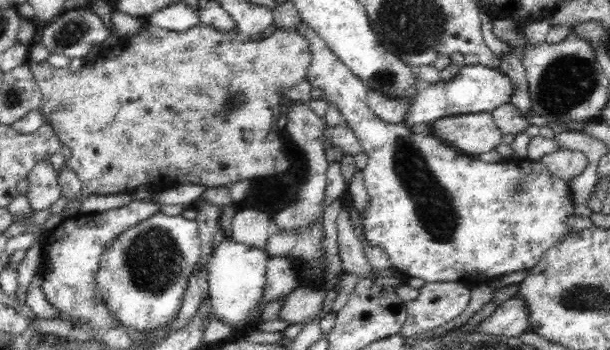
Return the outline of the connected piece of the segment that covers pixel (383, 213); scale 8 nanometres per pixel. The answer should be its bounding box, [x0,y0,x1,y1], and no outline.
[294,21,574,283]

